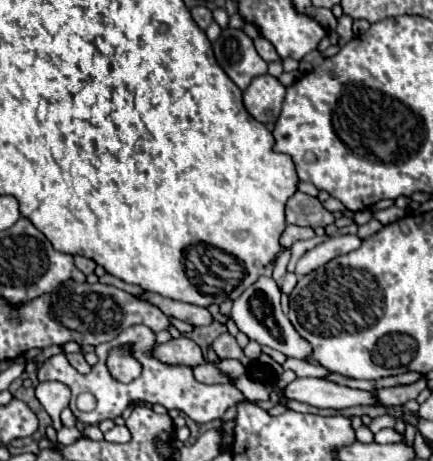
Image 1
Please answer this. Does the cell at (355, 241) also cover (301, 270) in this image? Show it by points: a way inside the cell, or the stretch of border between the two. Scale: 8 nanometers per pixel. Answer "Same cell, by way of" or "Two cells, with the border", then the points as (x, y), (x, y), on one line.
Same cell, by way of (328, 248)

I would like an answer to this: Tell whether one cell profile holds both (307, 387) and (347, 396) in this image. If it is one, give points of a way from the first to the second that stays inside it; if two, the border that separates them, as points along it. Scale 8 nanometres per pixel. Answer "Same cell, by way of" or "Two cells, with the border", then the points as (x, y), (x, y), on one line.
Same cell, by way of (328, 387)

